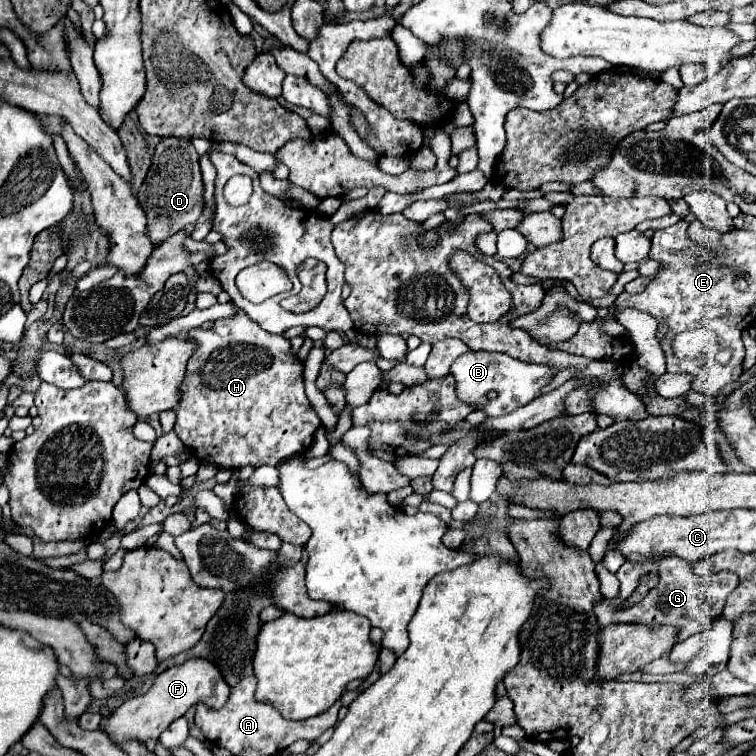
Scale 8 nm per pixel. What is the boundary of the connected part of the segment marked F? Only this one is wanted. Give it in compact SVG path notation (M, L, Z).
M189 658L183 664L171 666L161 674L157 674L153 686L145 694L129 698L117 710L113 710L103 732L115 744L123 744L125 740L139 740L139 742L147 742L149 738L157 740L159 734L173 720L181 718L191 706L205 702L211 708L221 708L227 702L229 692L231 688L227 686L227 682L223 682L223 676L219 674L219 670L215 670L215 666L211 666L211 662L203 662L201 658Z

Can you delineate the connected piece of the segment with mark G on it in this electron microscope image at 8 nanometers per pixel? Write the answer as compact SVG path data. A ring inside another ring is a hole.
M659 558L655 562L645 562L645 564L631 564L625 562L619 572L617 572L619 580L621 580L621 596L615 600L601 600L595 606L595 614L599 620L599 626L611 626L611 624L673 624L677 628L681 628L679 632L679 642L689 638L691 634L703 632L707 630L713 620L717 618L715 608L723 608L727 596L737 588L739 578L733 572L717 572L717 586L703 586L701 578L693 574L691 564L683 562L683 558ZM649 572L657 572L659 574L659 584L655 588L649 590L649 594L637 602L631 608L621 608L621 604L631 596L631 592L639 586L641 578ZM711 614L711 620L709 620Z

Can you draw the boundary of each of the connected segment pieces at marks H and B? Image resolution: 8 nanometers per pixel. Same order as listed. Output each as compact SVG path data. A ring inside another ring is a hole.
M241 310L233 318L217 320L213 328L201 330L195 328L187 334L191 342L197 344L195 354L187 362L185 382L179 386L179 404L175 412L175 434L179 440L193 450L193 456L203 464L215 460L217 468L235 470L241 466L277 466L279 462L305 454L313 444L313 434L321 426L319 416L315 414L303 386L303 360L291 352L291 344L285 336L267 334L247 318Z
M469 350L467 354L461 354L459 358L455 358L455 362L451 364L451 374L457 380L457 396L463 402L475 404L477 410L483 410L487 416L503 416L541 396L543 386L549 384L549 380L557 374L557 370L549 366L527 364L501 352ZM489 392L497 392L493 400L487 398Z

